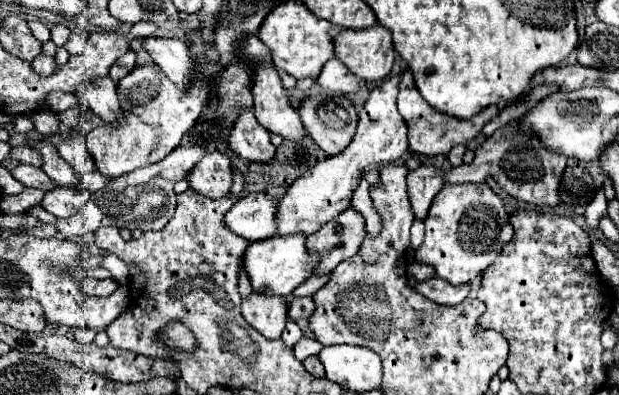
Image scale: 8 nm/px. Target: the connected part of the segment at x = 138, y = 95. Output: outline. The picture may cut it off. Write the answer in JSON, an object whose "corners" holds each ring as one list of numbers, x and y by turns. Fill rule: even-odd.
{"corners":[[157,64,137,66,123,80,119,80,117,94,127,122,123,126,103,124,99,128,93,128,85,136,85,144,95,160,95,168,109,180,115,180,135,168,161,162,167,154,171,154,181,144,183,136,189,134,191,128,197,124,203,106,209,100,207,84,199,84,197,80,189,94,181,94,173,86,173,82,165,78]]}

